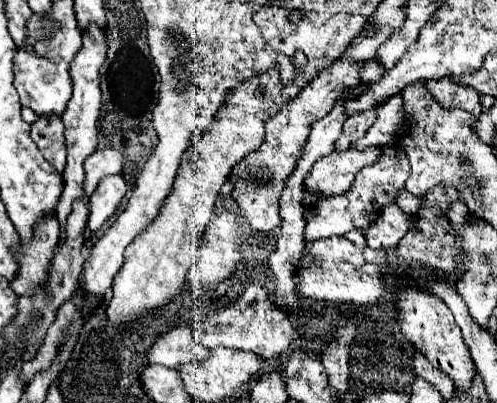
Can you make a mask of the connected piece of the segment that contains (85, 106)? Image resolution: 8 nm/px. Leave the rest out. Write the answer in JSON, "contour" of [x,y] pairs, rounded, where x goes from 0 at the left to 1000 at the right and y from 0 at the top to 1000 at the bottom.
{"contour":[[[179,62],[179,72],[167,82],[167,117],[155,127],[151,146],[143,151],[139,186],[147,201],[147,241],[139,246],[139,261],[127,280],[127,310],[131,310],[131,345],[135,345],[135,414],[131,414],[131,469],[123,484],[123,499],[115,504],[115,543],[123,553],[123,593],[131,588],[131,543],[143,529],[147,499],[167,489],[167,400],[179,390],[179,380],[195,365],[195,290],[203,266],[203,221],[199,221],[199,171],[211,151],[215,132],[215,82],[207,72],[195,72],[195,62]]]}

